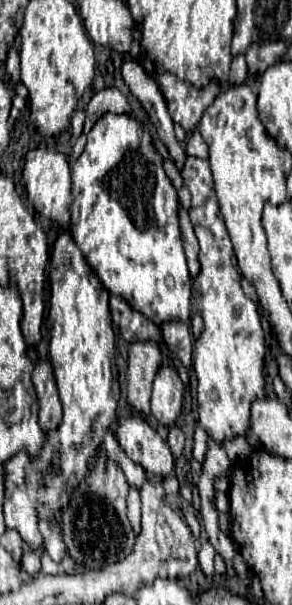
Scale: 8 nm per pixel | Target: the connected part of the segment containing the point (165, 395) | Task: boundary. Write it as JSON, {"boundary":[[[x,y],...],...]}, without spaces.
{"boundary":[[[172,366],[158,370],[152,390],[152,414],[158,422],[172,426],[182,410],[184,384]]]}

